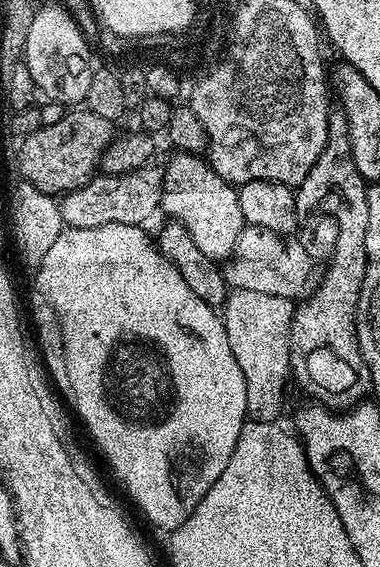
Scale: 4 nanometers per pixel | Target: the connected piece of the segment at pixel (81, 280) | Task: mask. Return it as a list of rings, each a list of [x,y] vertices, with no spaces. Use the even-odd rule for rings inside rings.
[[[106,224],[105,226],[89,226],[88,228],[69,228],[64,227],[63,232],[57,238],[57,242],[53,242],[53,247],[49,250],[49,254],[45,254],[45,258],[37,265],[37,271],[41,273],[43,279],[43,287],[47,291],[47,297],[55,300],[62,306],[63,313],[67,320],[67,330],[63,336],[70,338],[73,343],[73,365],[71,366],[73,386],[77,393],[77,398],[81,398],[80,411],[77,413],[78,419],[83,419],[83,424],[87,427],[89,435],[95,439],[97,447],[103,451],[105,459],[111,463],[111,468],[115,471],[117,479],[123,483],[125,491],[131,495],[131,500],[147,515],[147,520],[151,524],[156,524],[159,528],[167,528],[166,530],[174,530],[179,528],[185,522],[185,518],[189,518],[193,514],[193,510],[201,502],[201,498],[205,498],[205,494],[209,490],[209,486],[213,486],[213,482],[217,482],[217,478],[221,478],[221,470],[225,470],[225,466],[229,463],[229,454],[233,454],[233,446],[237,446],[237,438],[241,434],[245,421],[248,419],[246,410],[246,384],[245,376],[241,372],[241,367],[237,364],[236,358],[233,356],[233,350],[230,349],[229,338],[226,337],[226,326],[223,324],[223,317],[216,309],[208,306],[205,302],[201,302],[201,298],[197,298],[197,294],[193,294],[193,290],[189,290],[189,286],[185,282],[185,278],[181,278],[181,274],[177,274],[177,266],[173,266],[173,262],[169,262],[169,258],[165,258],[159,253],[159,245],[154,239],[147,237],[146,227],[138,224]]]

